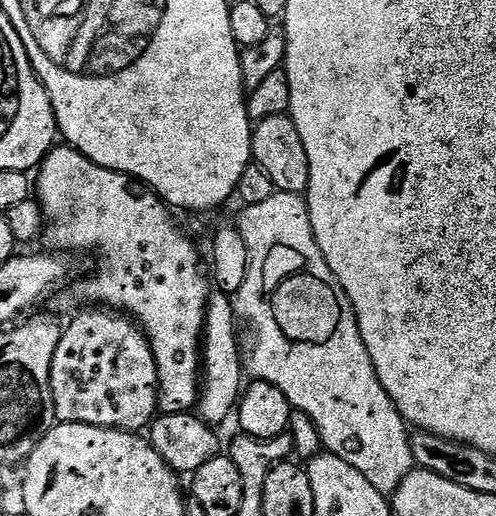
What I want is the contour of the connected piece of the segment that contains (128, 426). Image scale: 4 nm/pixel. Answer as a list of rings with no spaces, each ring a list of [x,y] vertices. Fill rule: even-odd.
[[[82,309],[82,312],[70,324],[68,322],[65,324],[62,340],[59,341],[52,357],[50,384],[52,385],[52,397],[54,398],[54,417],[58,423],[83,423],[93,427],[110,427],[113,431],[138,433],[149,428],[150,424],[154,422],[158,411],[158,366],[154,360],[150,342],[142,334],[138,324],[133,319],[114,309]]]

